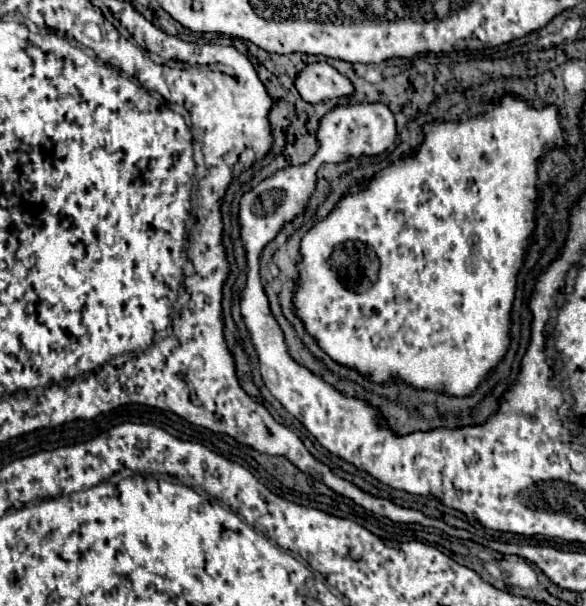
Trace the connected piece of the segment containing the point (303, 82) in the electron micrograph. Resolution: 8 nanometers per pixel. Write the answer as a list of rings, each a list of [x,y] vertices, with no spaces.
[[[328,63],[306,65],[306,69],[296,79],[296,87],[302,99],[308,103],[322,103],[326,99],[350,97],[354,93],[350,79],[338,73]]]

